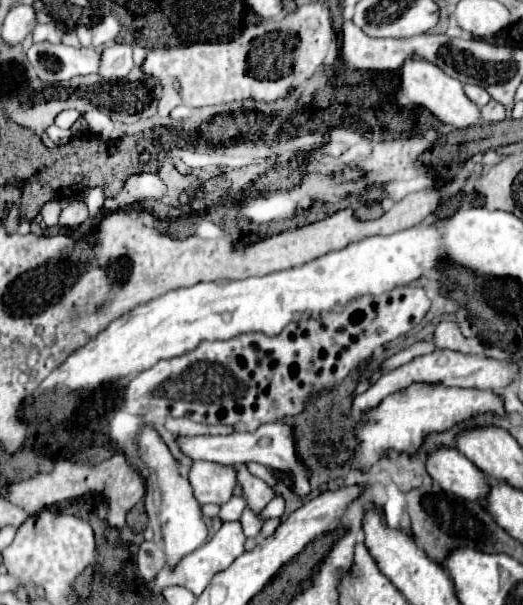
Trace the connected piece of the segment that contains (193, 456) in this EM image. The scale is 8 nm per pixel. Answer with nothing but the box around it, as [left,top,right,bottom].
[176,424,310,500]

